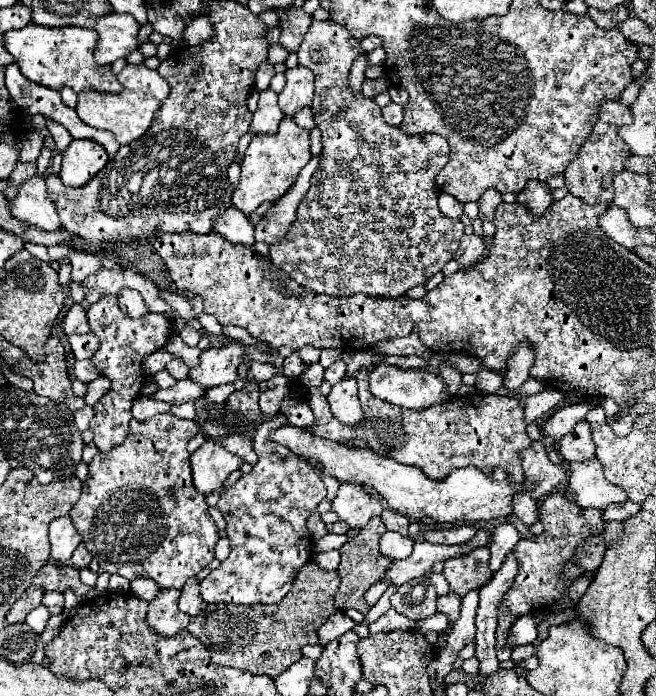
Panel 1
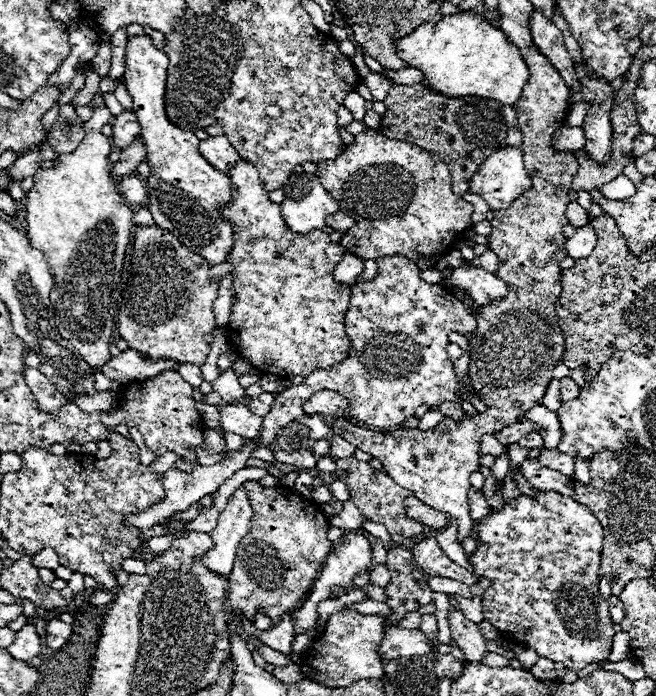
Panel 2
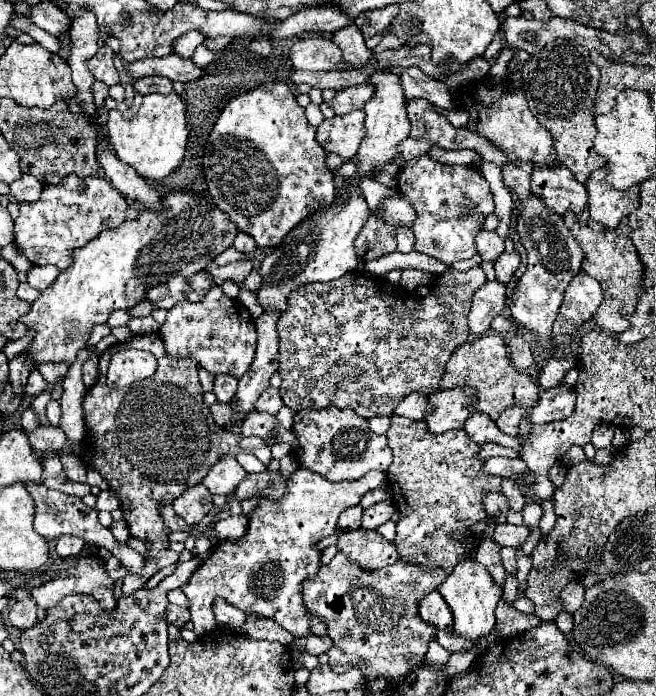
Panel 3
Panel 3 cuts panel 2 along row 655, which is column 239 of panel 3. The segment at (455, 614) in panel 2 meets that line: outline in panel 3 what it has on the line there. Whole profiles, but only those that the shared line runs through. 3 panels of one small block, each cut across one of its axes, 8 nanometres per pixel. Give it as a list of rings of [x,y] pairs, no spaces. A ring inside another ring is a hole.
[[[234,456],[220,458],[212,468],[210,474],[202,480],[202,484],[212,492],[212,494],[230,494],[236,490],[236,486],[246,478],[246,470],[236,462]]]

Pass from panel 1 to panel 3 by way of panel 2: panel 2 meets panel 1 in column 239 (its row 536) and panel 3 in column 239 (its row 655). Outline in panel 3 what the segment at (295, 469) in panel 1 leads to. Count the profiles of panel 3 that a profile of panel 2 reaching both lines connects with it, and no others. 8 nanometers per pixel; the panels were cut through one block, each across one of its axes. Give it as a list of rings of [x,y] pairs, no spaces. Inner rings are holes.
[[[298,468],[286,482],[286,494],[278,500],[272,500],[266,496],[256,510],[248,518],[248,530],[238,540],[226,540],[222,546],[214,548],[214,552],[200,564],[200,568],[192,574],[186,586],[182,586],[182,592],[188,596],[190,602],[190,614],[194,624],[194,634],[202,636],[210,630],[214,630],[212,624],[212,600],[214,598],[226,598],[232,606],[238,606],[246,614],[256,614],[262,618],[270,618],[278,622],[284,630],[292,632],[294,638],[310,636],[310,620],[308,610],[304,606],[304,594],[302,594],[302,582],[306,578],[312,578],[320,570],[320,558],[322,550],[318,548],[318,542],[338,530],[338,516],[350,506],[356,506],[360,498],[386,484],[386,472],[370,472],[358,482],[326,482],[320,474],[314,474],[312,470]]]

